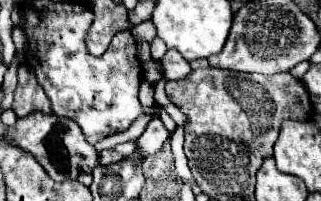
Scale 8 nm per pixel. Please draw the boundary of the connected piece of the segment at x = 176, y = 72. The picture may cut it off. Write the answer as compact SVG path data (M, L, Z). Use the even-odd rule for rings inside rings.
M168 49L166 51L166 55L162 57L162 65L164 65L164 77L168 81L182 79L182 77L186 77L192 71L188 61L176 49Z

